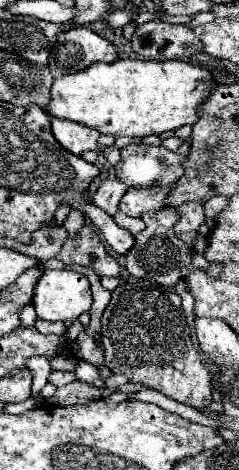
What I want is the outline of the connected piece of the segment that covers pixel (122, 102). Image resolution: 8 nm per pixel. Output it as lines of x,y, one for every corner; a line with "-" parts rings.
117,60
111,64
95,62
87,70
63,74
53,80
51,102
45,112
49,118
63,118
91,126
101,134
143,138
177,130
197,120
199,104
207,98
207,86
199,80
213,82
211,74
199,64
183,60

